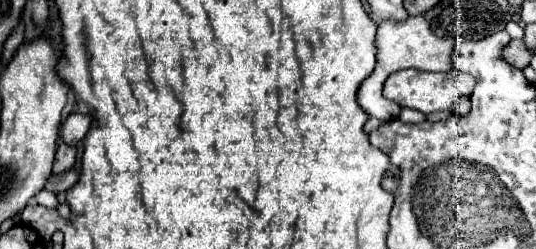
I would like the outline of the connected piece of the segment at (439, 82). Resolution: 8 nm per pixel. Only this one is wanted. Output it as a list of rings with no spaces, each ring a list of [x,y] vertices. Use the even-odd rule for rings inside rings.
[[[412,68],[388,76],[384,96],[402,108],[414,108],[424,114],[450,110],[458,98],[446,72],[420,72]]]

